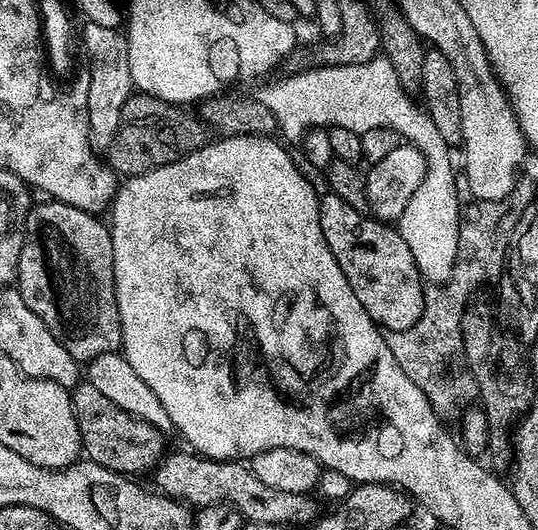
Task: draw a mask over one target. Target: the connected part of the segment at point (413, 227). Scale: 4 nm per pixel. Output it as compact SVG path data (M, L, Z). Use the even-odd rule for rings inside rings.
M376 57L367 63L340 63L337 65L317 66L318 67L310 67L307 71L298 71L295 75L290 75L287 79L282 79L272 84L271 87L264 88L262 92L257 92L256 98L258 98L258 100L266 106L266 108L272 109L272 117L276 117L276 121L278 122L278 131L280 132L281 138L285 140L287 144L294 142L297 144L299 140L301 140L303 136L313 128L329 129L331 127L339 127L340 129L350 129L361 133L367 131L368 129L380 129L383 127L384 129L392 129L395 133L397 133L399 140L411 143L416 149L420 149L420 153L424 153L424 161L426 162L426 176L420 185L420 189L416 189L416 193L412 193L412 199L408 201L408 205L404 209L404 213L398 219L396 226L399 233L404 237L404 241L408 241L408 249L412 249L412 257L416 257L416 269L422 274L423 280L425 280L427 284L449 283L450 275L453 273L454 258L457 253L457 234L460 232L460 213L458 212L459 197L457 195L456 181L454 179L456 167L454 167L453 161L450 160L452 149L448 146L448 144L446 144L444 137L440 137L440 132L436 130L436 125L432 121L430 112L423 109L419 106L419 104L418 108L417 105L410 100L413 99L411 92L403 89L400 85L400 77L396 77L396 69L392 69L392 61L388 61L384 57Z

